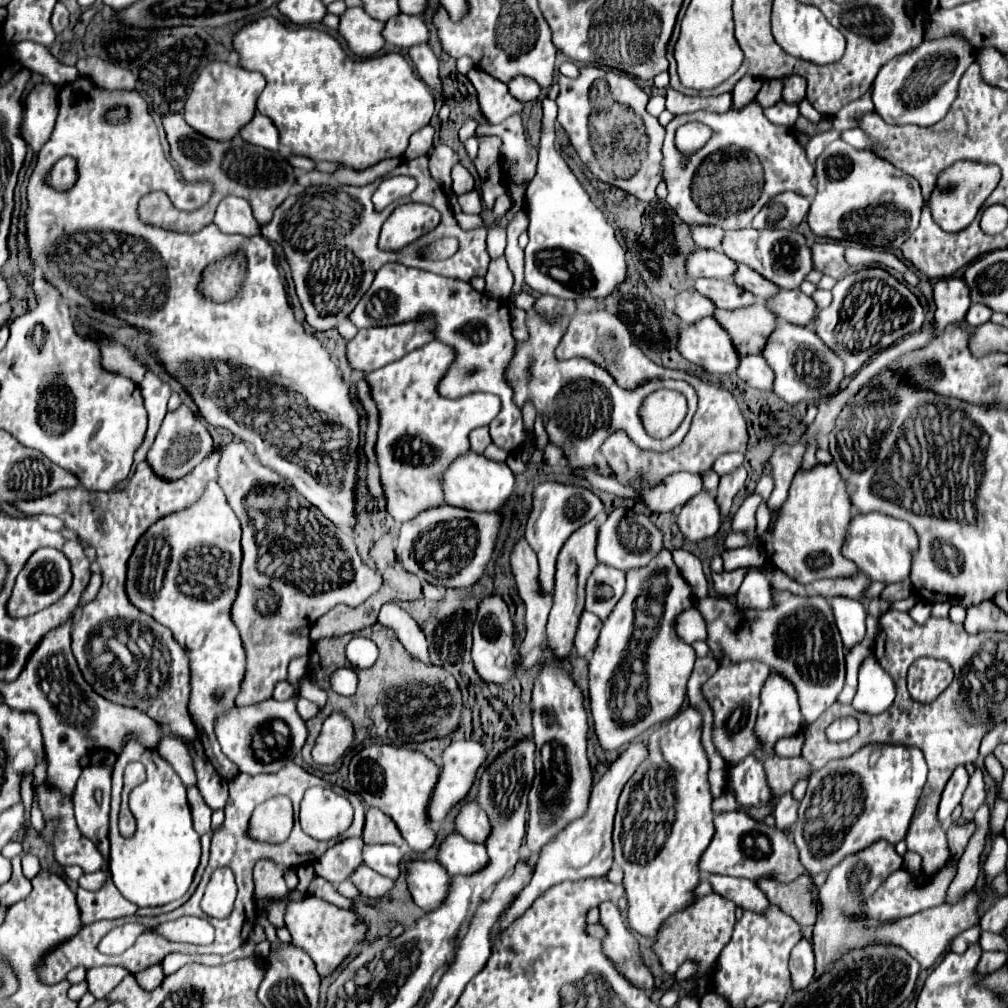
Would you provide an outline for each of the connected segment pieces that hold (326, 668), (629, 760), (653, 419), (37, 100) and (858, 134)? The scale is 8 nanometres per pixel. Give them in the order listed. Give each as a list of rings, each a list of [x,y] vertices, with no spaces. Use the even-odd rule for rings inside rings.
[[[348,636],[342,638],[322,638],[312,642],[310,652],[318,654],[318,662],[314,666],[310,666],[310,678],[312,682],[322,688],[328,690],[328,676],[342,666],[352,666],[344,654],[344,646],[348,644]]]
[[[640,742],[640,744],[628,746],[608,766],[606,774],[592,786],[592,794],[590,794],[586,814],[580,816],[578,820],[570,822],[562,832],[558,832],[558,836],[554,836],[554,840],[550,840],[550,844],[546,844],[546,848],[542,848],[540,858],[536,862],[532,882],[518,894],[518,898],[512,902],[512,906],[504,912],[498,930],[504,930],[518,916],[522,916],[522,912],[526,908],[530,908],[530,904],[544,890],[548,890],[552,884],[560,884],[564,880],[582,880],[582,878],[606,876],[606,872],[612,868],[612,862],[614,862],[612,860],[612,822],[614,822],[614,814],[616,814],[616,802],[618,802],[618,796],[620,796],[624,784],[630,780],[630,776],[636,772],[638,764],[642,764],[644,758],[646,758],[646,742]]]
[[[656,390],[646,396],[638,416],[650,436],[664,440],[684,420],[686,410],[686,398],[680,392]]]
[[[44,82],[36,86],[24,102],[22,136],[36,154],[50,138],[56,116],[58,116],[58,98],[54,94],[54,84]]]
[[[850,128],[850,130],[842,132],[842,140],[852,144],[854,148],[870,148],[874,144],[860,128]]]

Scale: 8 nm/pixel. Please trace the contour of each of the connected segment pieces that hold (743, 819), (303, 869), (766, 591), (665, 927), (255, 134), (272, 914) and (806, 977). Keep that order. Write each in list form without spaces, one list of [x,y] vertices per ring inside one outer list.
[[[742,812],[718,814],[714,818],[714,826],[714,840],[710,842],[700,860],[700,870],[704,868],[702,874],[722,874],[734,878],[748,878],[754,882],[758,882],[760,878],[772,878],[780,884],[790,884],[798,876],[810,876],[810,872],[806,872],[806,868],[802,868],[802,862],[798,860],[798,848],[794,846],[794,842],[790,842],[788,836],[776,826],[754,822]]]
[[[310,864],[300,866],[300,868],[298,868],[298,878],[300,878],[300,884],[298,884],[296,890],[302,890],[302,892],[304,892],[304,890],[308,888],[310,880],[314,878],[314,870],[312,870],[312,866],[310,866]]]
[[[754,568],[748,572],[736,596],[739,609],[766,610],[774,602],[770,580],[760,568],[756,568],[756,572]]]
[[[712,892],[704,898],[698,898],[698,902],[694,902],[690,908],[678,912],[678,914],[672,914],[662,924],[662,928],[658,932],[658,938],[654,942],[654,950],[656,950],[664,970],[674,974],[684,960],[694,960],[700,966],[696,978],[706,976],[708,970],[714,966],[720,950],[724,948],[724,944],[732,936],[737,921],[735,911],[736,908],[730,900],[716,892]]]
[[[256,114],[242,130],[240,136],[254,146],[262,146],[262,148],[270,148],[270,150],[278,150],[278,130],[274,128],[272,120],[266,118],[264,114]]]
[[[258,900],[258,904],[266,906],[268,920],[272,922],[272,926],[274,926],[274,928],[282,928],[282,926],[284,926],[282,916],[284,916],[284,908],[286,908],[286,906],[284,906],[282,902],[266,902],[266,900]]]
[[[800,940],[794,946],[790,954],[790,972],[794,988],[806,988],[814,978],[814,952],[808,940]]]

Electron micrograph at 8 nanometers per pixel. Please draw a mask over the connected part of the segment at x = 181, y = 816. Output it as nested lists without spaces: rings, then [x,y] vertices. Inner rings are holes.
[[[128,742],[124,750],[116,756],[112,768],[112,810],[110,810],[110,874],[120,890],[120,894],[134,902],[136,906],[162,906],[172,900],[178,900],[186,894],[192,876],[200,862],[200,836],[192,828],[192,816],[186,800],[186,786],[178,778],[178,774],[164,762],[156,750],[142,748],[138,742]],[[128,762],[142,762],[146,766],[146,782],[136,786],[130,793],[129,807],[136,818],[136,832],[130,838],[122,838],[116,826],[116,816],[120,808],[120,792],[122,792],[122,774]]]

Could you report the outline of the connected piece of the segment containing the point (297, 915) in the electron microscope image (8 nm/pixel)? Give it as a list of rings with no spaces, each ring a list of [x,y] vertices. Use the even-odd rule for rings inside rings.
[[[308,896],[304,902],[290,904],[286,910],[286,928],[292,936],[292,945],[308,952],[308,956],[314,960],[316,970],[320,976],[328,976],[352,950],[352,946],[360,940],[364,940],[366,928],[354,918],[350,910],[336,908],[320,898]]]

